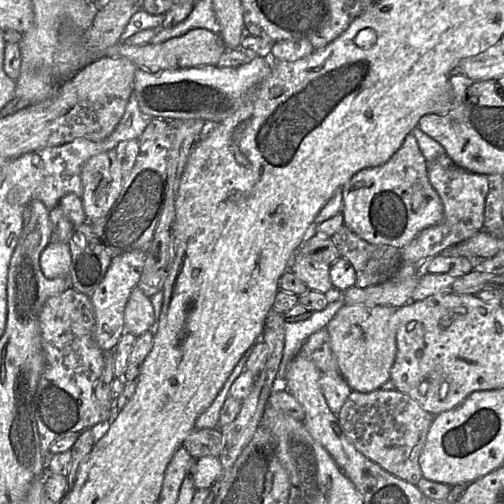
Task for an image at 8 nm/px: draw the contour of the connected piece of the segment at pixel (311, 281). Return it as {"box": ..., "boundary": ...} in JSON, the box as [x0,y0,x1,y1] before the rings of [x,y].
{"box":[289,252,333,294],"boundary":[[[297,252],[289,266],[289,270],[300,279],[309,290],[325,294],[333,285],[330,280],[330,265],[315,260],[311,255]]]}

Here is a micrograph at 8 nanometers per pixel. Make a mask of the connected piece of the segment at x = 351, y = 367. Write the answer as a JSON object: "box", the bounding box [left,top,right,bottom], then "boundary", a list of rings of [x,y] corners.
{"box":[326,305,396,393],"boundary":[[[343,305],[326,329],[339,373],[352,391],[369,393],[380,389],[390,379],[395,361],[396,314],[390,306]]]}

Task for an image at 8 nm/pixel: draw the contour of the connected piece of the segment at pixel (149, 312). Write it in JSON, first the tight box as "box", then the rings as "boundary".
{"box":[124,286,155,337],"boundary":[[[136,286],[127,301],[124,310],[125,332],[136,337],[147,331],[153,331],[155,325],[154,308],[151,299]]]}

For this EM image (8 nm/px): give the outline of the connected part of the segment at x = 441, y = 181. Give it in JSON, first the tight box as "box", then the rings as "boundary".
{"box":[401,154,490,265],"boundary":[[[447,154],[427,163],[427,171],[430,183],[442,201],[444,217],[439,224],[422,230],[401,250],[403,261],[418,265],[425,265],[446,248],[457,245],[483,230],[485,200],[490,191],[488,176],[472,173],[457,166]]]}

